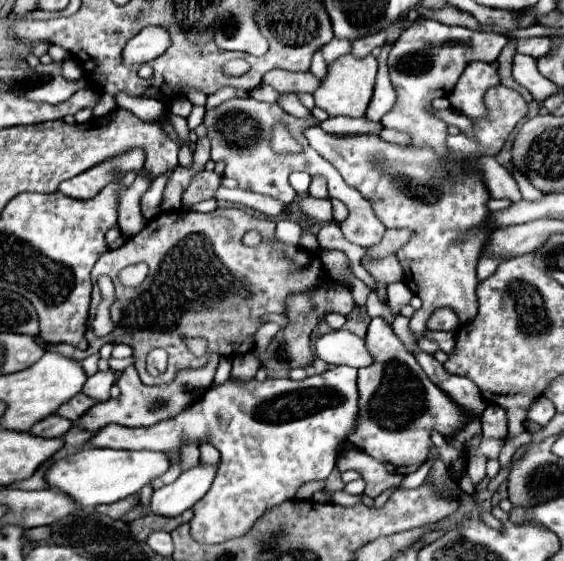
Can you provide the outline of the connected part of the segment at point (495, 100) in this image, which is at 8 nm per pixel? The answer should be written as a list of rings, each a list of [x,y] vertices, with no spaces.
[[[495,85],[485,93],[487,115],[479,121],[473,121],[473,135],[457,133],[447,135],[447,157],[449,169],[439,161],[437,153],[431,147],[415,147],[415,145],[395,145],[383,141],[379,135],[331,135],[321,127],[311,127],[305,131],[309,145],[319,151],[345,179],[347,185],[357,189],[367,201],[371,201],[375,215],[379,221],[389,227],[407,227],[415,233],[415,237],[397,253],[397,259],[403,267],[403,283],[423,301],[423,307],[413,313],[409,321],[409,329],[415,337],[413,355],[423,367],[423,371],[435,381],[453,401],[457,401],[463,409],[469,409],[473,421],[455,435],[459,443],[471,439],[475,433],[481,433],[481,413],[485,409],[485,401],[477,389],[477,385],[461,375],[451,375],[443,369],[443,365],[429,353],[421,351],[417,341],[425,337],[427,319],[439,307],[453,307],[463,323],[471,321],[477,313],[477,261],[487,245],[487,237],[491,233],[475,233],[471,237],[463,237],[469,229],[485,227],[489,209],[487,201],[491,199],[483,179],[469,165],[475,159],[485,155],[497,155],[515,125],[527,115],[527,101],[519,91],[509,89],[505,85]]]

